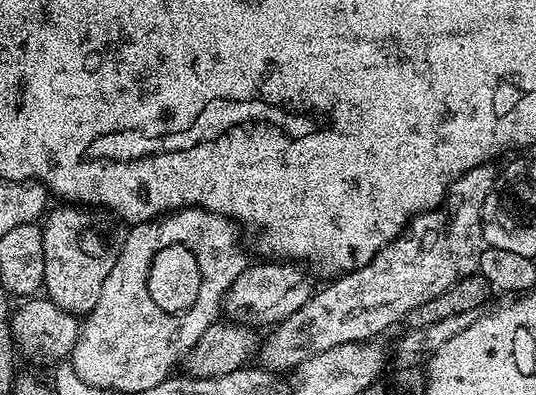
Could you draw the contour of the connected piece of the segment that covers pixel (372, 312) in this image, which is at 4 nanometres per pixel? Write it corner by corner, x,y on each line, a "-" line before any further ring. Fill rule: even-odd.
483,163
481,166
477,166
475,169
471,169
468,173
463,174
457,179
447,190
447,198
439,204
438,207
433,208
431,211
422,211
420,215
415,216
410,223
407,224
402,235
399,235
393,241
389,241
389,245
385,245
381,250
373,257
373,261
369,261
369,265
365,265
361,269
356,271
349,271
345,275
341,275
330,280
331,283
328,287
323,287
312,294
309,301
305,301
305,305
301,305
301,309
297,309
297,313
289,313
289,317
285,317
282,323
272,326
271,331
267,335
267,340
260,342
257,347
257,359
260,364
268,372
276,373
275,371
287,371
290,372
292,369
299,366
299,364
304,363
304,361
311,355
316,355
317,353
325,353
325,349
333,349
333,345
345,345
346,343
362,343
364,341
374,340
375,335
379,335
382,331
387,331
390,329
394,323
402,324
406,320
407,315
416,309
417,306
422,305
425,301
430,301
433,297
438,297
441,293
444,293
450,286
457,285
457,281
463,280
469,275
476,274
480,265
481,253
483,248
486,246
483,237
483,213
484,205
488,196
496,190
499,183
499,171
498,168
494,168
495,165
491,163

